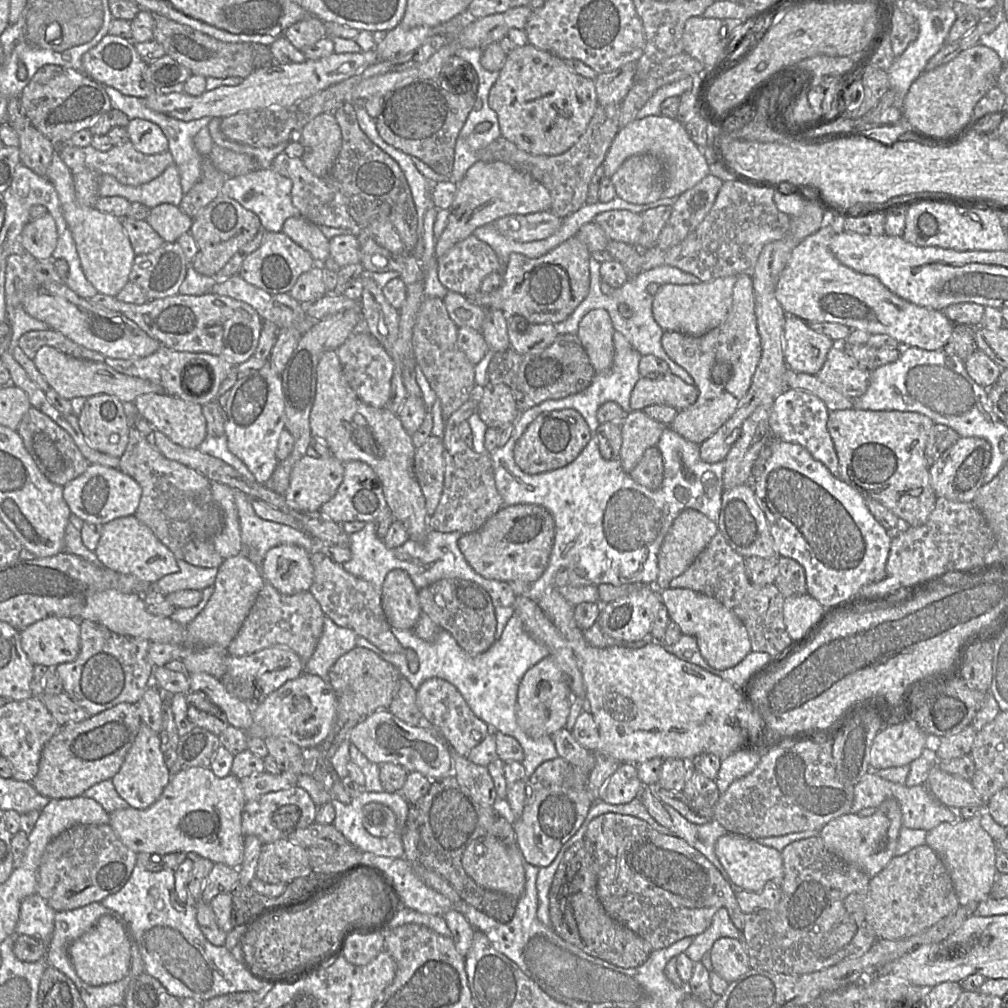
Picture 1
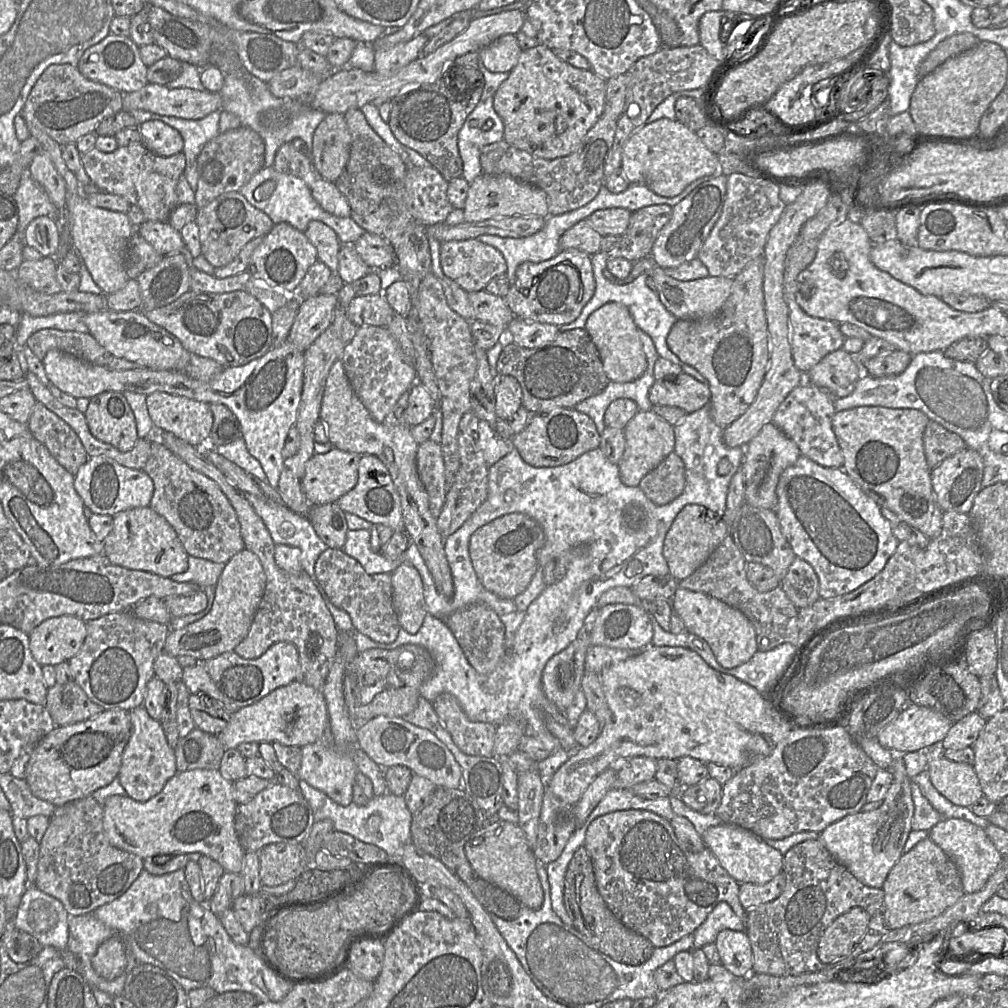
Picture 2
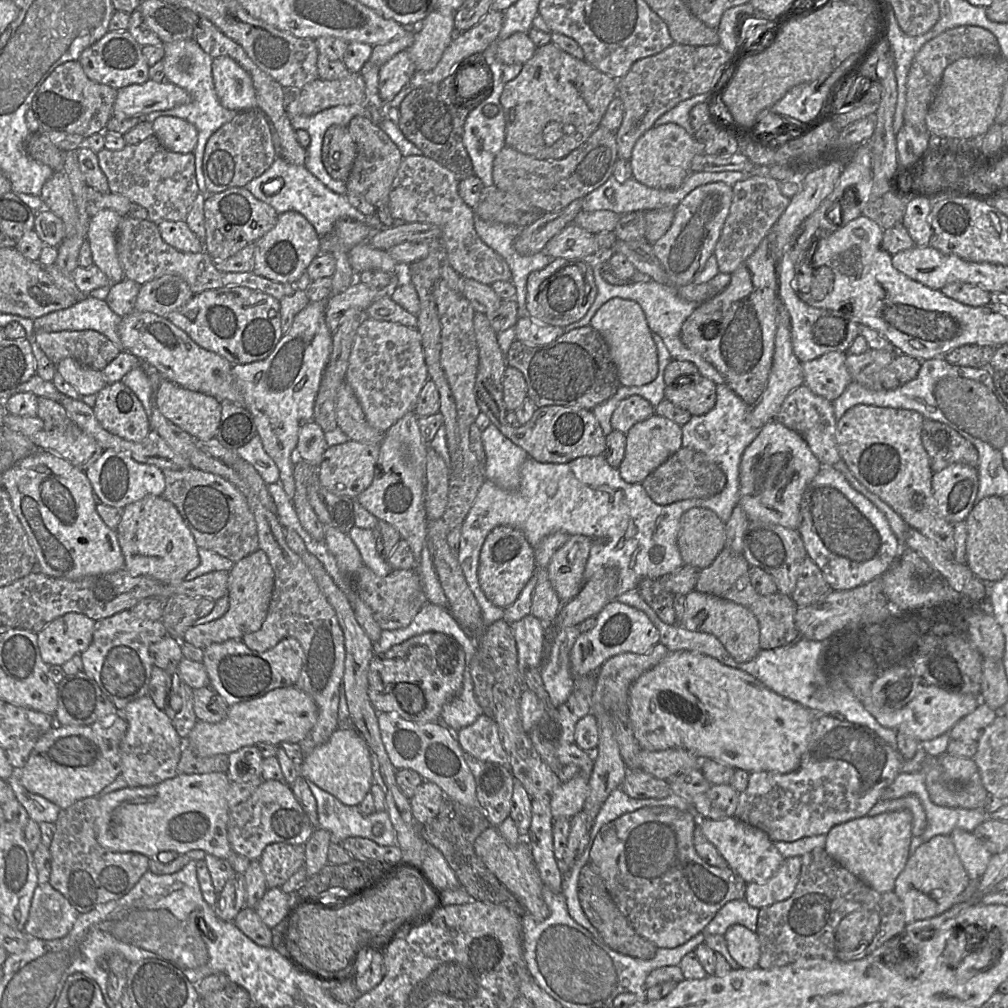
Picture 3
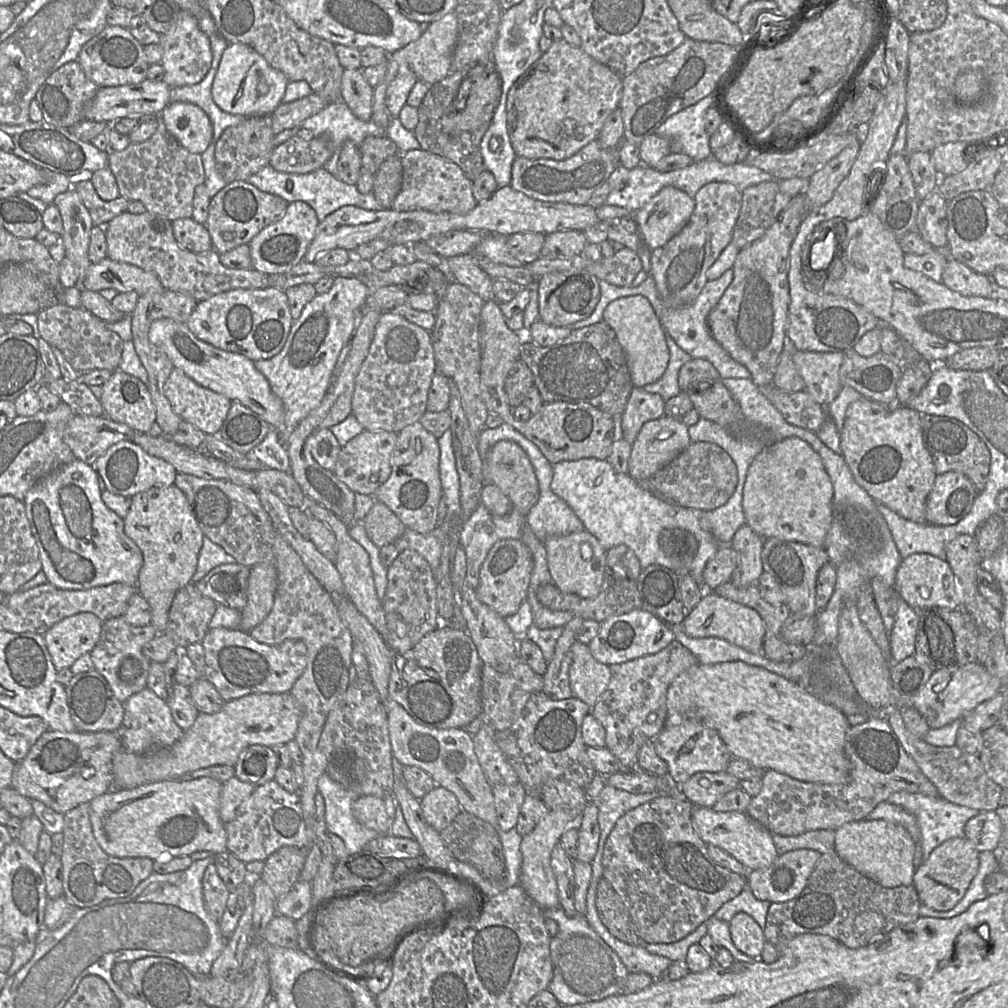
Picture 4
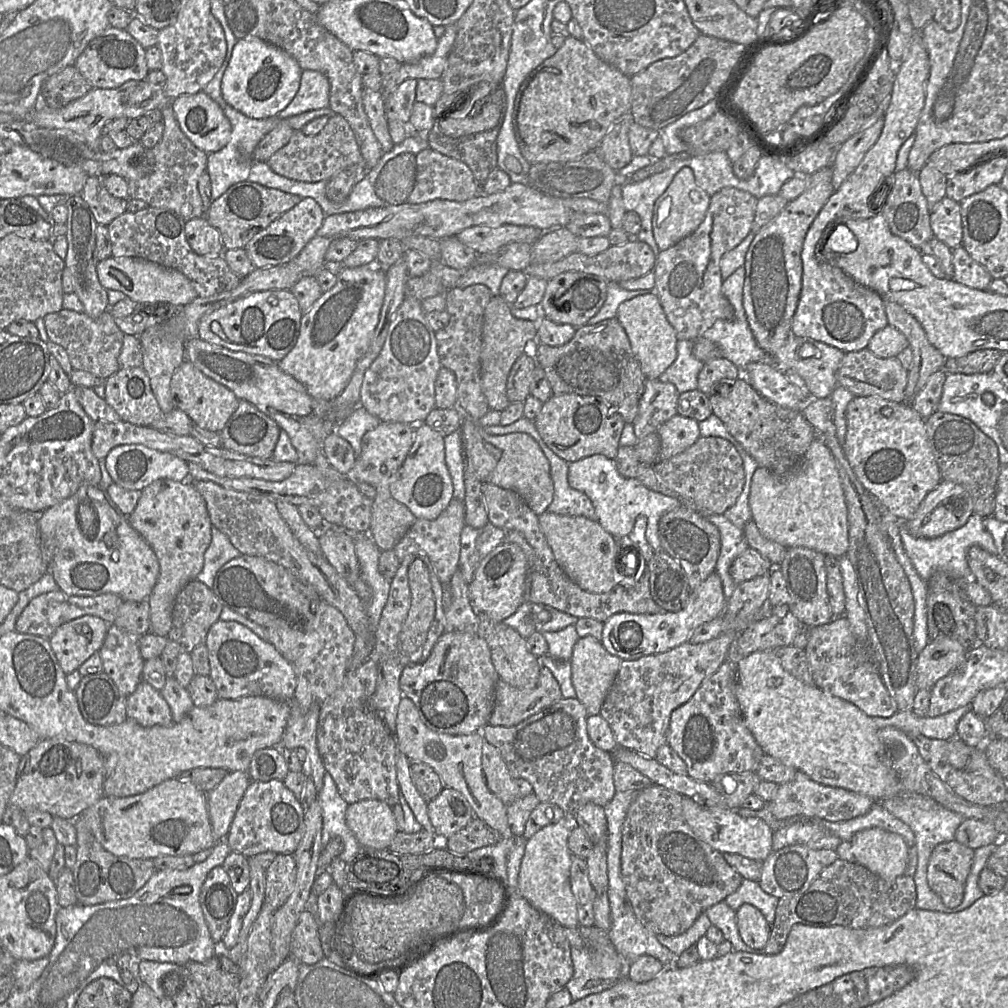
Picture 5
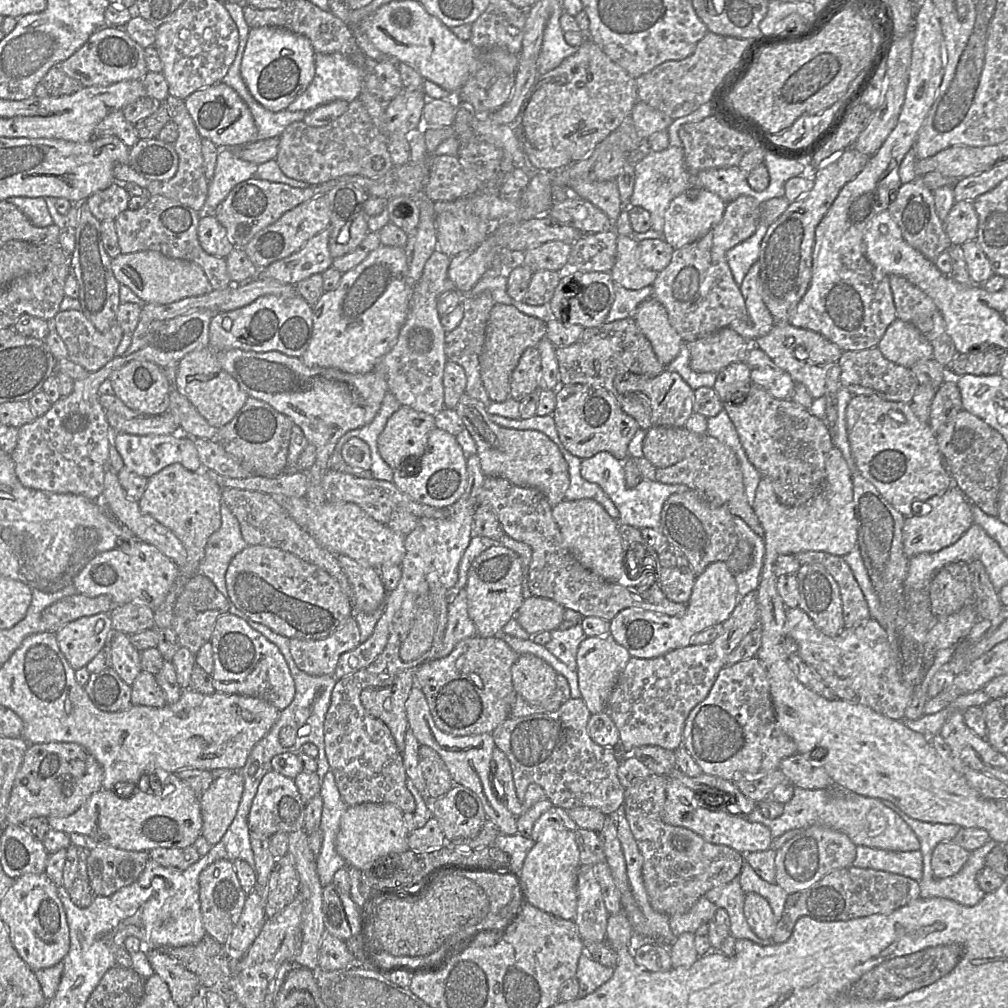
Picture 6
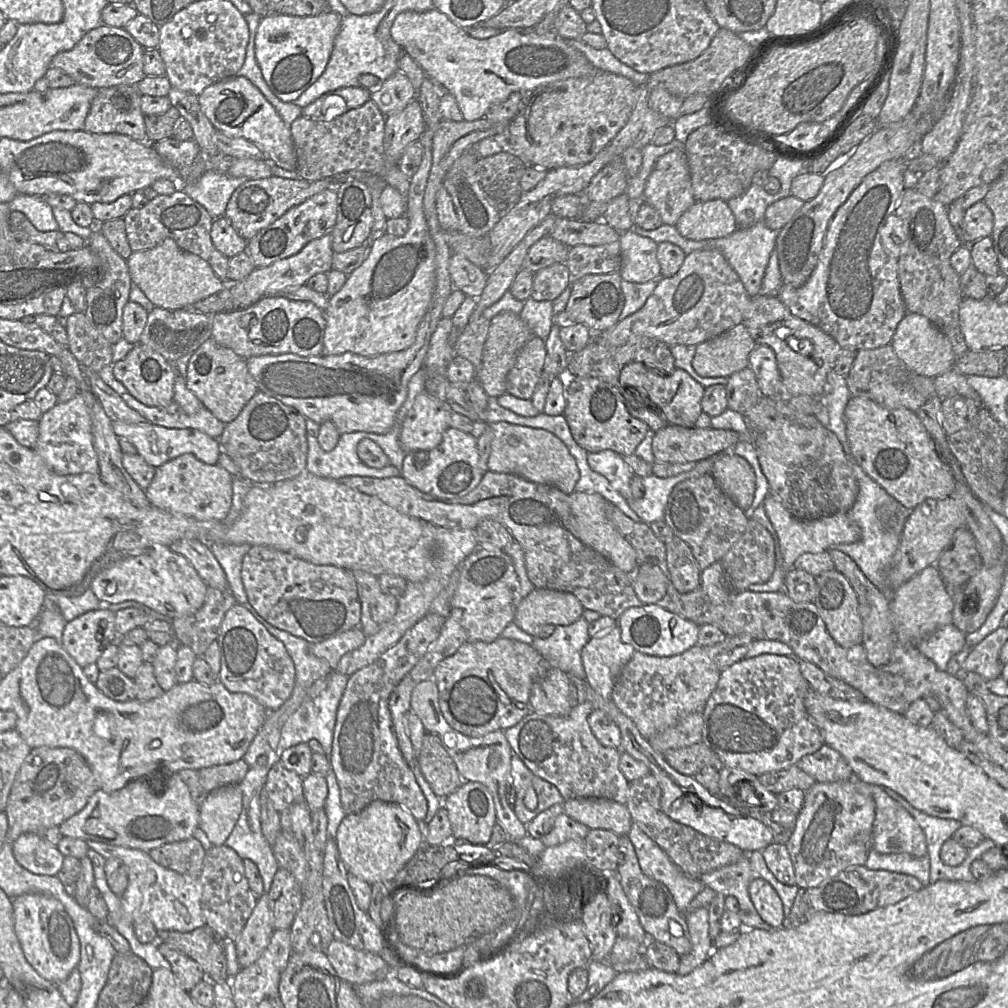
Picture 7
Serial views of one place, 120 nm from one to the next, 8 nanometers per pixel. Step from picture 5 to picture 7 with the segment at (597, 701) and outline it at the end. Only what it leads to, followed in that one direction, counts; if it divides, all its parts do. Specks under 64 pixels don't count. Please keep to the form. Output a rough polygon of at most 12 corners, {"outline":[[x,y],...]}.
{"outline":[[617,624],[581,651],[584,681],[605,699],[635,649]]}

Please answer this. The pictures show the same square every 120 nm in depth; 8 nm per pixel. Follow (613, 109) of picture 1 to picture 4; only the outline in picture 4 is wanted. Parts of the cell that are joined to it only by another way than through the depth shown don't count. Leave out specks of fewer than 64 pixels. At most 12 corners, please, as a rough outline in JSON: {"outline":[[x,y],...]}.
{"outline":[[595,139],[565,160],[517,156],[510,186],[586,205],[617,166]]}

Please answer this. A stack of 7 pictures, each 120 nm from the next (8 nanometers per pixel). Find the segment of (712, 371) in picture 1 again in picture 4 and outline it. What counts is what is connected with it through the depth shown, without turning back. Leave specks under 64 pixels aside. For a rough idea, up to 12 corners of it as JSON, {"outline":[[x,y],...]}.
{"outline":[[799,193],[740,250],[707,318],[714,339],[772,384],[786,346]]}

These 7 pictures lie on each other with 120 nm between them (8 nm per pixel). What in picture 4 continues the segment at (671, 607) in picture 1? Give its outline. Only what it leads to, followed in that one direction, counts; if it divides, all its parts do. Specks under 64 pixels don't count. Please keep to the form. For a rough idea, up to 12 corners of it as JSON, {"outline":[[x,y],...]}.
{"outline":[[705,591],[682,622],[762,653],[765,624],[752,608]]}

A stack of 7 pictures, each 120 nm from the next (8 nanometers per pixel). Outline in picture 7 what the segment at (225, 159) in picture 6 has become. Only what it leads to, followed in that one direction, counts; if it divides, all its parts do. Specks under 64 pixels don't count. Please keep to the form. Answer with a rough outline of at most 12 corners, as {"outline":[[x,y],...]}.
{"outline":[[209,170],[183,192],[215,219],[248,180]]}

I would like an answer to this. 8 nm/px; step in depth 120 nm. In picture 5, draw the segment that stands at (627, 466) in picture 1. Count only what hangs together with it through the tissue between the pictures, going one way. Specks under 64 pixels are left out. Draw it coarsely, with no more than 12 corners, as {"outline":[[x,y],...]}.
{"outline":[[678,414],[656,432],[657,462],[683,452],[700,437],[699,422]]}

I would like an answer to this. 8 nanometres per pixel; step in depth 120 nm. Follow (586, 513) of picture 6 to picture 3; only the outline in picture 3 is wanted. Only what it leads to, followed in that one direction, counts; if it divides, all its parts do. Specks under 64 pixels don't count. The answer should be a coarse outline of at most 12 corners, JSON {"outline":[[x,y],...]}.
{"outline":[[574,535],[552,556],[550,582],[563,604],[582,590],[593,540]]}

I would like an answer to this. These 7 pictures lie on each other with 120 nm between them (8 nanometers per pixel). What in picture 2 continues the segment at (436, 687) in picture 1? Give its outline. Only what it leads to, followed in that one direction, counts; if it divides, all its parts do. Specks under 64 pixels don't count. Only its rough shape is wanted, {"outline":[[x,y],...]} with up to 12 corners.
{"outline":[[448,693],[432,704],[462,752],[494,756],[496,725],[469,720]]}

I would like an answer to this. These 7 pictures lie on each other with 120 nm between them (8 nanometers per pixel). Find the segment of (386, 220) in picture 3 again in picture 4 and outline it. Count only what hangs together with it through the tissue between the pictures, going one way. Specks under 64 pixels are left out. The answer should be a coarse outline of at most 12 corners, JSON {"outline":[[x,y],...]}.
{"outline":[[386,135],[367,136],[360,147],[362,169],[375,175],[401,154]]}

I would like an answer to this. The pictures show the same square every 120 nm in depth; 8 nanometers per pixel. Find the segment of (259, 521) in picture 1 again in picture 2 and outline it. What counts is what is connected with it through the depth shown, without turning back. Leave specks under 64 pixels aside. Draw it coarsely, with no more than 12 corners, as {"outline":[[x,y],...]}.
{"outline":[[244,495],[274,543],[300,549],[314,578],[328,547],[308,517],[266,497]]}

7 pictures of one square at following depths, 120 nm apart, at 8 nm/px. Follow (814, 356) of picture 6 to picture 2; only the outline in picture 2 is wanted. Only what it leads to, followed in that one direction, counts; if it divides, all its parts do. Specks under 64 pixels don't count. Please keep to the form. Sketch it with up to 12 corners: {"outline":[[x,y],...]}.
{"outline":[[841,348],[822,358],[806,382],[843,398],[864,373]]}

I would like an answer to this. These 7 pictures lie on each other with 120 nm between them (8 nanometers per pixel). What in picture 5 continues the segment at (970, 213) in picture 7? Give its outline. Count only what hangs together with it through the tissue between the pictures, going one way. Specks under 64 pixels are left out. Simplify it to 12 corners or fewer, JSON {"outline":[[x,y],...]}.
{"outline":[[944,197],[930,213],[934,237],[949,248],[963,237],[960,204]]}

